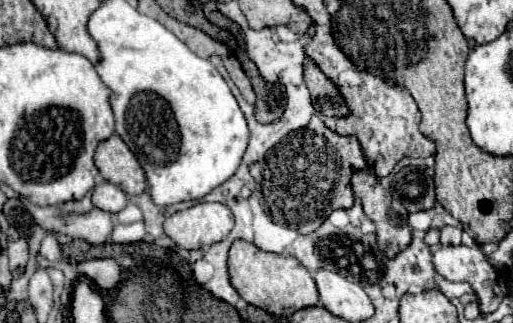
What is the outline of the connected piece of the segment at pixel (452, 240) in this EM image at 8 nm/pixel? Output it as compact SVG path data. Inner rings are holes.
M443 227L441 229L441 245L459 245L461 243L461 227Z

